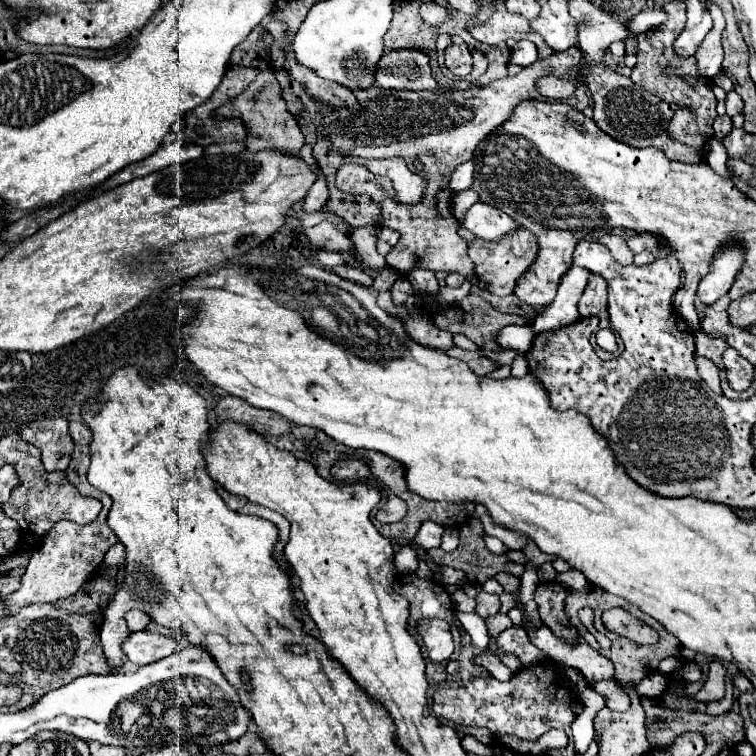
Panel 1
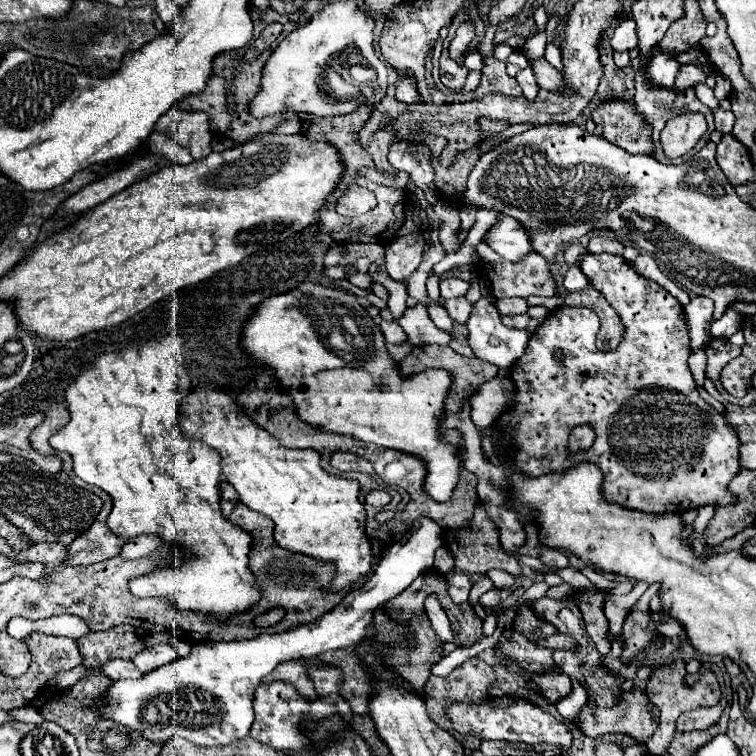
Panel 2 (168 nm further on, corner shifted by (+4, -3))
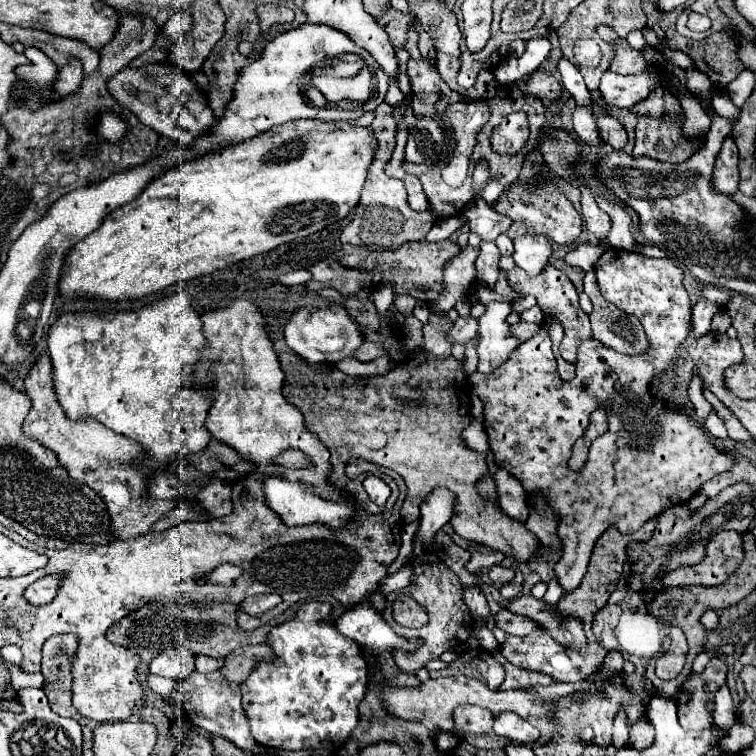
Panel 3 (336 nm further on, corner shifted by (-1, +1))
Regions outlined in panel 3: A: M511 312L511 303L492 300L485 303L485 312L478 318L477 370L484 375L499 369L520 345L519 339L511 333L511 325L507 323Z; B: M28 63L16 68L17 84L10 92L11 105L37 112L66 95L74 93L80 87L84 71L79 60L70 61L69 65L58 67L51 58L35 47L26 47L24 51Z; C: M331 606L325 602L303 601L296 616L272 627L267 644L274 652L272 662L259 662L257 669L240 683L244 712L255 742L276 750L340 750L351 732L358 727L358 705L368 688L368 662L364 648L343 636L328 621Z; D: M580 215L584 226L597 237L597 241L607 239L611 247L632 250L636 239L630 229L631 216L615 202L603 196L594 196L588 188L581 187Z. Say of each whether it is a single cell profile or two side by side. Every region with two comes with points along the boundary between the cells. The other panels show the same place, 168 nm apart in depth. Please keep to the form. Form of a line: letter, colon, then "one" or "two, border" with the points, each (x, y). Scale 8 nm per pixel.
A: one
B: two, border (60, 68), (53, 85), (54, 93), (58, 99)
C: one
D: two, border (595, 197), (594, 201), (611, 221), (607, 238)

